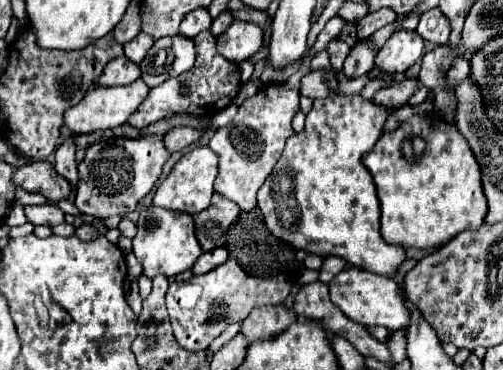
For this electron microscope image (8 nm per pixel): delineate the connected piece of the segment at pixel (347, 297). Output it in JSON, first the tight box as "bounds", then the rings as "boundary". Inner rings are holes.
{"bounds":[328,267,410,331],"boundary":[[[344,267],[328,283],[328,289],[330,289],[330,299],[334,301],[334,305],[338,305],[344,311],[344,315],[354,319],[356,323],[382,325],[390,331],[398,331],[398,329],[404,329],[410,321],[410,313],[404,305],[404,299],[400,297],[400,287],[390,277],[374,275],[360,267]]]}

